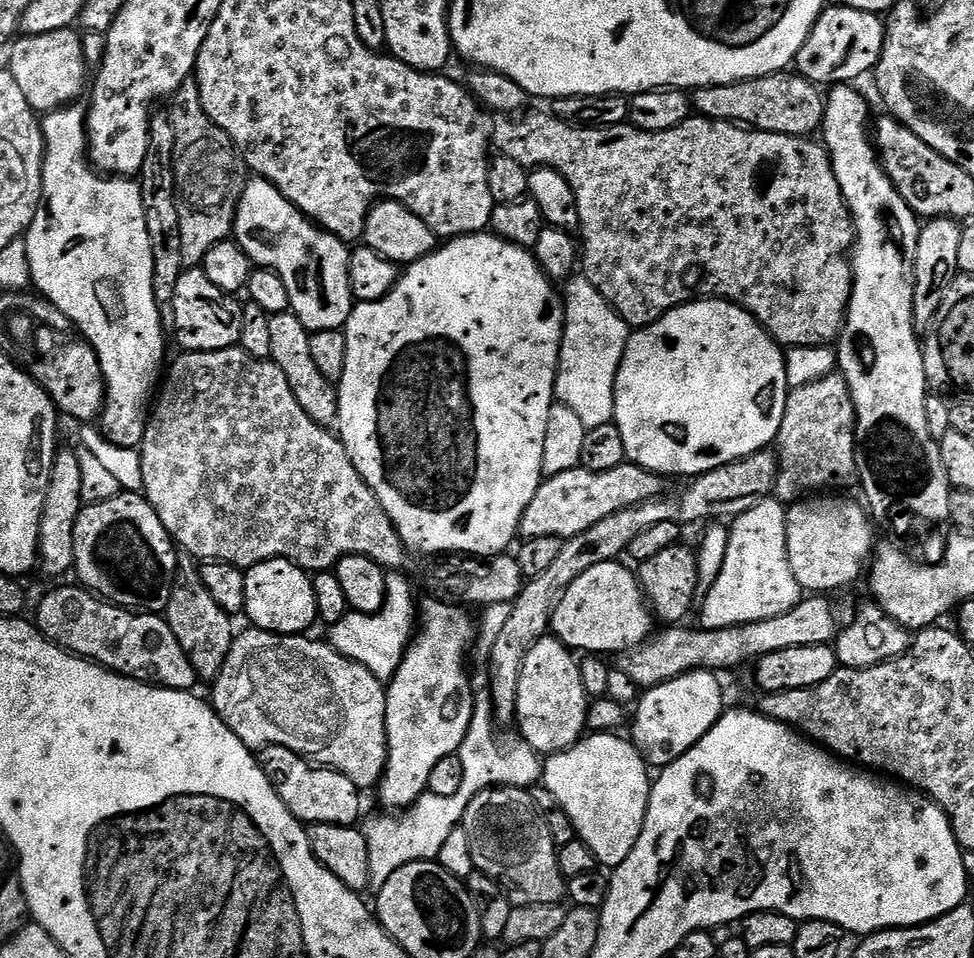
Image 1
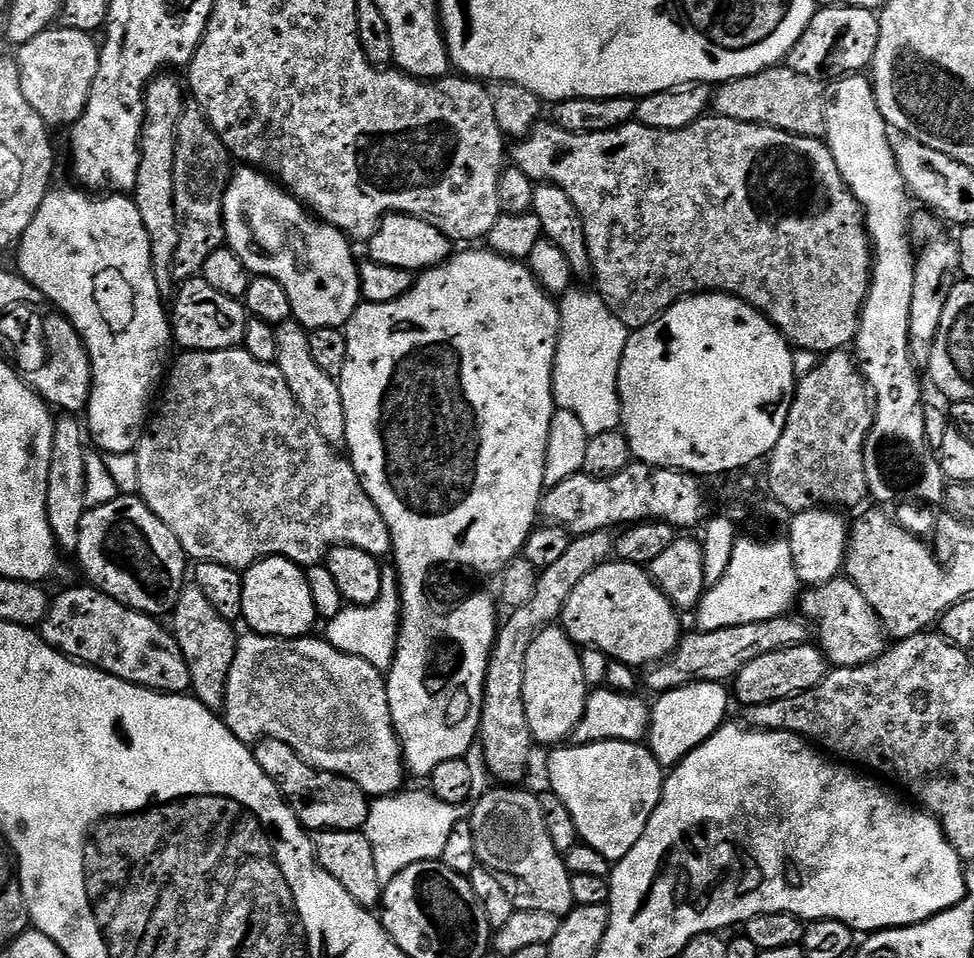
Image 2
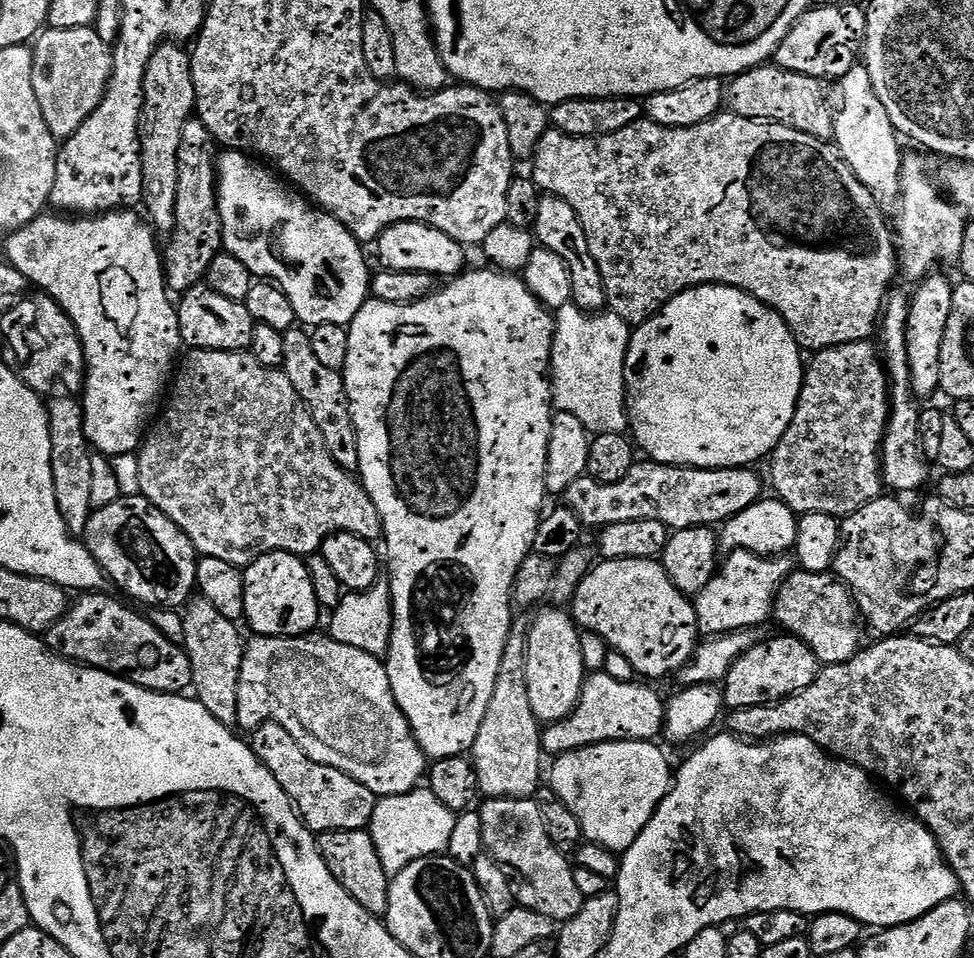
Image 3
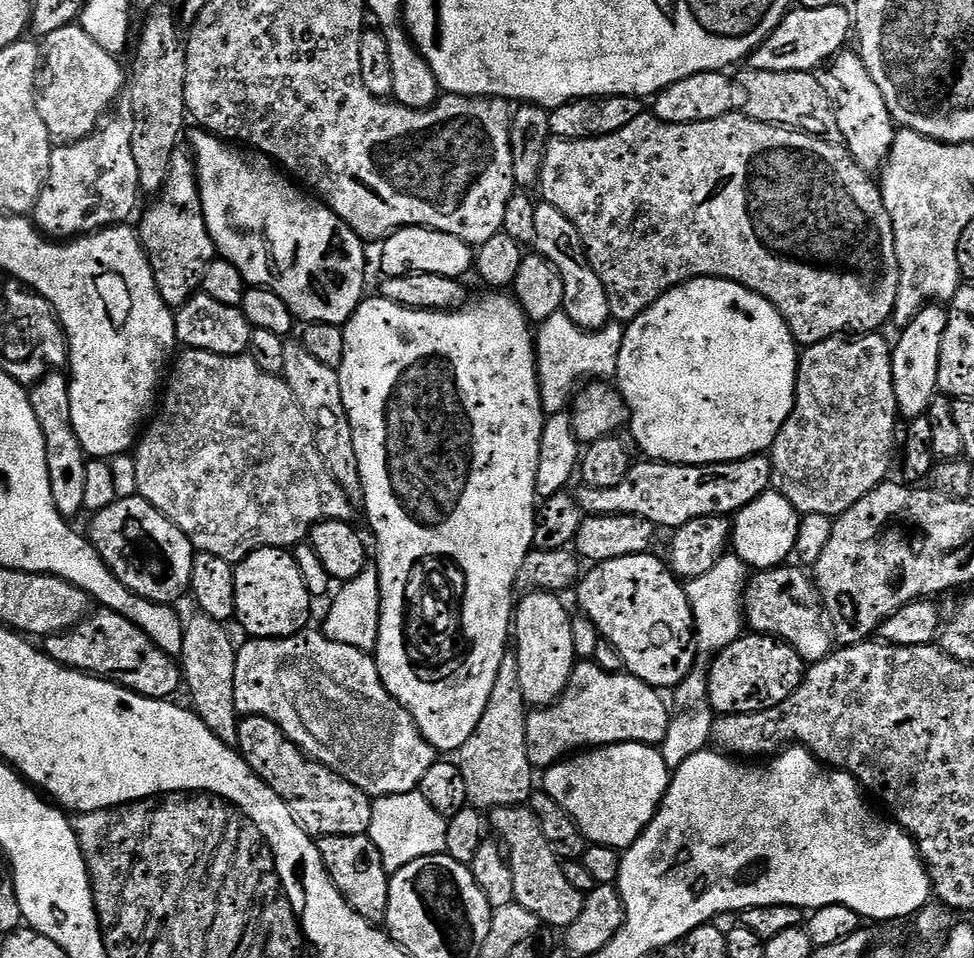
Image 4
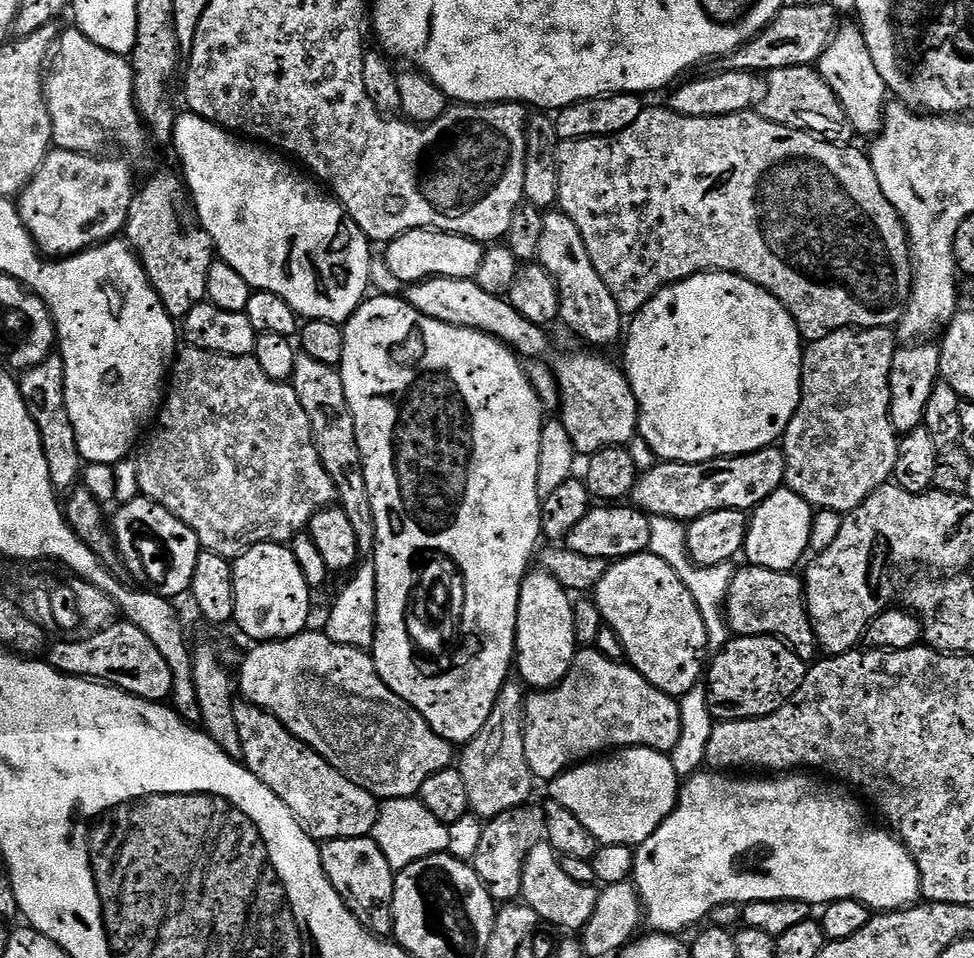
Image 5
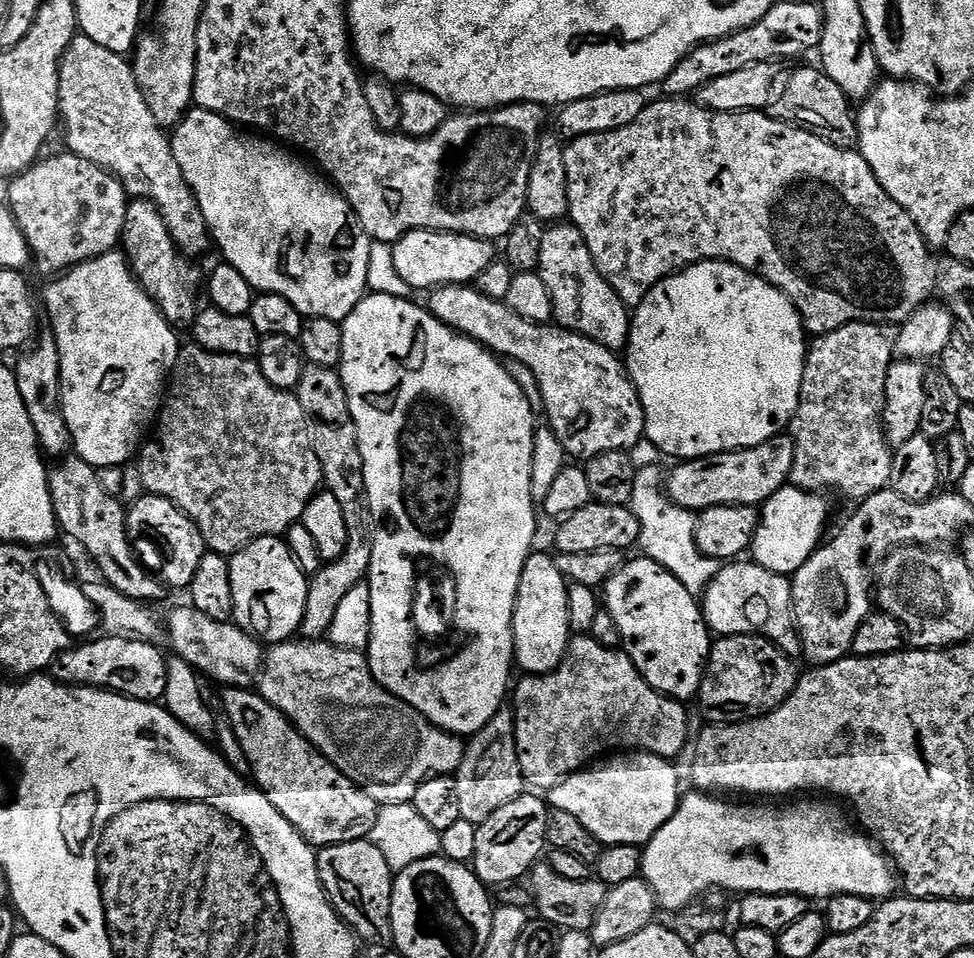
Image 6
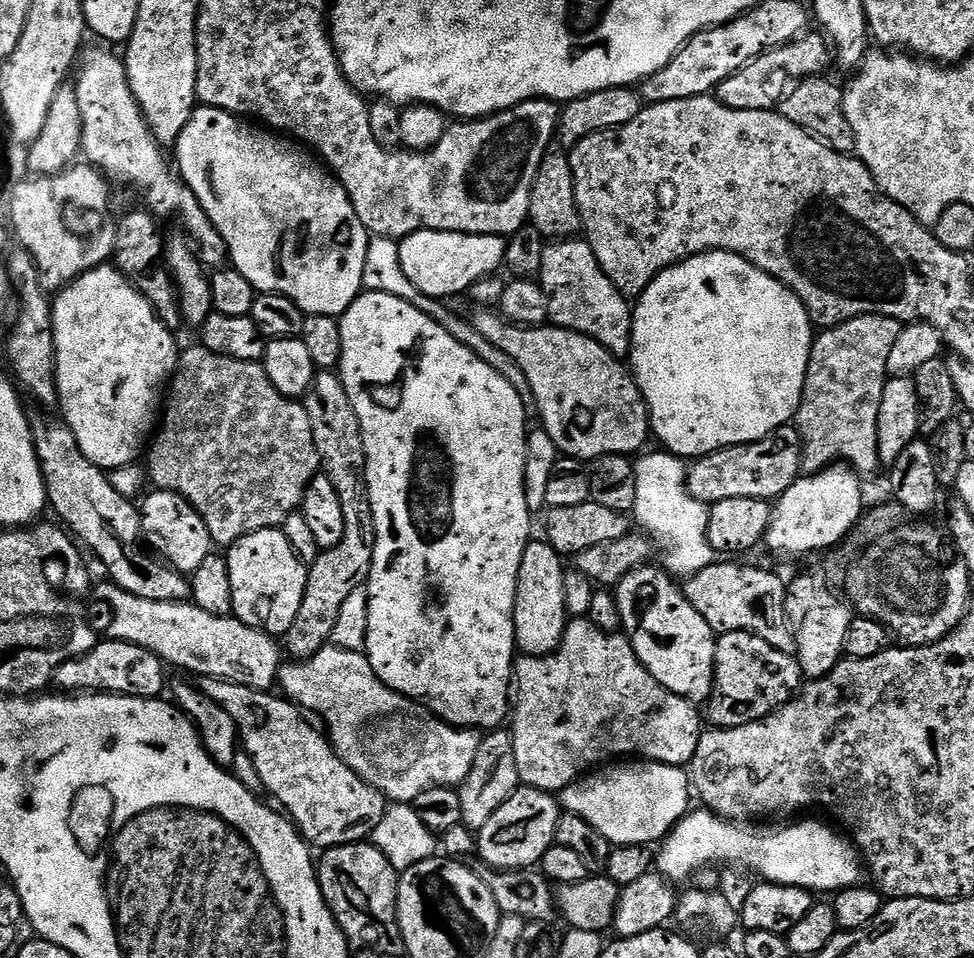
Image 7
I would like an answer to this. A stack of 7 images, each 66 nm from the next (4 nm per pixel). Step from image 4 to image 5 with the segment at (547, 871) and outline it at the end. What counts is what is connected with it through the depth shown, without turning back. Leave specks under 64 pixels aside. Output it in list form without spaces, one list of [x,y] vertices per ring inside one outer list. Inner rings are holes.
[[[537,842],[532,845],[524,860],[524,869],[520,878],[520,896],[523,903],[534,910],[541,921],[553,924],[556,928],[583,929],[596,905],[598,892],[593,885],[574,882],[574,878],[562,874],[560,857],[547,842]]]

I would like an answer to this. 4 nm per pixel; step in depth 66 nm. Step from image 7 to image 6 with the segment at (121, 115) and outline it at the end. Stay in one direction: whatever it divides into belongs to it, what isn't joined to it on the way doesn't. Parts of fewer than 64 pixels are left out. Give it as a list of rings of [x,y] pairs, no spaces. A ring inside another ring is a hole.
[[[78,34],[70,42],[66,54],[60,63],[60,110],[62,132],[68,135],[67,151],[75,156],[86,158],[100,168],[117,176],[129,197],[137,200],[149,200],[162,214],[170,238],[174,238],[177,248],[189,258],[204,256],[208,247],[213,247],[212,231],[198,206],[198,198],[184,180],[182,166],[174,158],[174,150],[169,133],[156,121],[150,106],[144,97],[144,91],[138,86],[133,65],[128,64],[123,55],[100,46],[90,37]]]

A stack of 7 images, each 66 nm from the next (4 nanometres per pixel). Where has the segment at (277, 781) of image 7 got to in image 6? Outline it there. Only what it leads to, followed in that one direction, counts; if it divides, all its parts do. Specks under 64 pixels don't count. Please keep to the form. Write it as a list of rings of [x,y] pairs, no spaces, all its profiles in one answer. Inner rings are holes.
[[[228,686],[223,692],[224,708],[228,711],[227,723],[234,729],[238,742],[242,744],[255,787],[270,798],[270,802],[279,810],[282,818],[286,818],[286,822],[295,826],[307,844],[319,850],[329,848],[332,844],[371,837],[378,805],[367,788],[346,778],[346,774],[342,774],[336,769],[336,765],[331,764],[316,750],[286,713],[281,708],[274,707],[270,701],[260,695],[259,691],[248,686]]]

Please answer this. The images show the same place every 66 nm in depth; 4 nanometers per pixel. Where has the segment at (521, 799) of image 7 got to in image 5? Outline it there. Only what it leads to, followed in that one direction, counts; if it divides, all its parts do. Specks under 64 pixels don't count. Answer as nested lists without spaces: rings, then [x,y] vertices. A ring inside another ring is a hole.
[[[532,806],[514,808],[500,816],[493,816],[483,825],[481,841],[477,853],[470,861],[478,878],[486,886],[488,893],[497,902],[512,902],[520,896],[520,878],[524,860],[532,845],[542,836],[542,816]]]

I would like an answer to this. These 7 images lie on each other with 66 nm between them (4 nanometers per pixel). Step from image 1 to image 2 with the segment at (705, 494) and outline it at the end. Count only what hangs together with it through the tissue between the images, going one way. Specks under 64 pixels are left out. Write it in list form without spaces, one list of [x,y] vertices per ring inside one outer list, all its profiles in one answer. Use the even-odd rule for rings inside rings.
[[[611,531],[591,532],[576,536],[554,566],[543,569],[537,575],[534,594],[530,602],[511,609],[508,617],[496,629],[496,641],[488,663],[484,683],[484,709],[480,715],[478,744],[484,749],[485,766],[493,781],[504,786],[516,786],[528,772],[528,759],[532,756],[534,741],[526,718],[526,706],[522,694],[524,677],[524,655],[530,650],[530,642],[543,628],[555,625],[564,611],[566,598],[574,594],[574,586],[586,578],[600,564],[609,563],[614,552],[614,536]]]

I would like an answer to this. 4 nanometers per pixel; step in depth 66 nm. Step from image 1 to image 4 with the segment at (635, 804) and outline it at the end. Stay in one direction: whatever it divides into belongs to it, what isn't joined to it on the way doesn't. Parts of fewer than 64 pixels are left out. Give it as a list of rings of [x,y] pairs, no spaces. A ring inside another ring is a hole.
[[[607,744],[552,765],[543,773],[542,790],[574,818],[586,840],[626,850],[656,816],[671,784],[671,773],[655,745]]]

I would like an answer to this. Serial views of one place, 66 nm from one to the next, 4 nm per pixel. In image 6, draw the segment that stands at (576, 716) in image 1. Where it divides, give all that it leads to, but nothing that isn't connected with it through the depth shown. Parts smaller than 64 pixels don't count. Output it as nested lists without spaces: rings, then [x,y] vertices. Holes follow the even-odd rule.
[[[540,550],[533,551],[528,557],[526,566],[522,570],[522,578],[518,582],[518,598],[514,606],[514,618],[512,619],[512,646],[514,660],[519,671],[524,674],[543,674],[552,672],[560,667],[564,657],[568,655],[568,645],[574,635],[570,626],[570,614],[568,613],[568,585],[564,579],[562,570],[558,570],[555,559]]]

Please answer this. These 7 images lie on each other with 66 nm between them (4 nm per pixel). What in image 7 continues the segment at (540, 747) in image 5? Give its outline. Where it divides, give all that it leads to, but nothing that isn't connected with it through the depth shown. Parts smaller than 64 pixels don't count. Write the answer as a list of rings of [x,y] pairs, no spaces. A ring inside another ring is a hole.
[[[572,618],[569,619],[565,629],[564,629],[564,637],[560,640],[560,647],[556,649],[556,651],[549,654],[549,656],[526,656],[521,655],[519,659],[515,661],[514,664],[514,711],[510,716],[510,731],[512,734],[512,741],[514,742],[514,762],[518,766],[518,774],[520,775],[520,783],[521,785],[527,786],[529,788],[537,788],[538,790],[542,790],[543,792],[551,792],[553,794],[559,794],[563,791],[564,788],[570,786],[576,780],[579,780],[581,777],[585,775],[589,770],[595,769],[597,766],[595,764],[600,764],[603,760],[610,760],[606,762],[615,761],[617,758],[639,758],[641,761],[652,761],[654,763],[664,763],[664,764],[672,764],[679,766],[688,766],[691,765],[692,760],[696,757],[696,751],[698,750],[698,742],[700,741],[700,734],[702,731],[702,725],[700,725],[700,720],[702,724],[702,712],[699,707],[693,706],[691,702],[688,700],[683,700],[681,696],[678,694],[674,694],[670,690],[666,690],[663,686],[657,682],[653,676],[648,673],[645,668],[642,666],[642,662],[639,658],[634,654],[634,650],[632,649],[632,642],[628,639],[627,635],[621,634],[619,631],[617,632],[604,632],[598,628],[598,626],[591,623],[588,618]]]

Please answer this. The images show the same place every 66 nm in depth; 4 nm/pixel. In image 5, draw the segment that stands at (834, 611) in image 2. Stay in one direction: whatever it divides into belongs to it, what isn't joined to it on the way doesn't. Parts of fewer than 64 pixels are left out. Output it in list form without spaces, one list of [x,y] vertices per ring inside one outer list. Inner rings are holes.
[[[755,566],[737,567],[732,573],[732,580],[728,584],[728,594],[724,599],[723,607],[726,613],[729,629],[736,636],[775,636],[782,638],[784,643],[798,654],[805,662],[817,659],[818,645],[812,623],[808,617],[808,605],[804,603],[804,581],[792,572],[779,572],[769,568]]]

